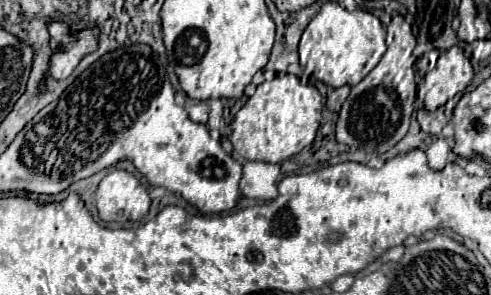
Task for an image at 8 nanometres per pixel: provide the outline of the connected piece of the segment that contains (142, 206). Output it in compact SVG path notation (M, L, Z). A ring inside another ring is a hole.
M114 170L96 190L96 208L104 222L136 222L148 214L150 196L130 172Z

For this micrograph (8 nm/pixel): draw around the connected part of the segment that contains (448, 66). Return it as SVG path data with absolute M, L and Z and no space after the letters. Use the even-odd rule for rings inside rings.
M452 46L450 50L442 52L436 68L430 70L423 79L428 90L424 98L424 108L434 112L436 108L444 106L450 98L454 98L472 82L472 76L472 64L462 48Z

